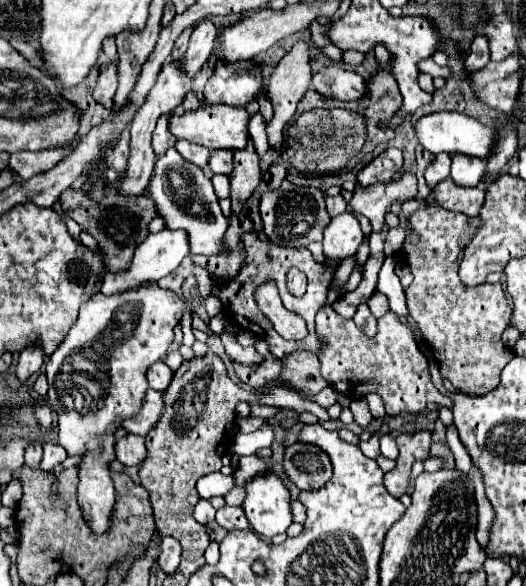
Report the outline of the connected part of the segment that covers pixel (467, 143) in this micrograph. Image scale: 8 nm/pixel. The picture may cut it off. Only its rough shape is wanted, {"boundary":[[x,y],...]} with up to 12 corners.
{"boundary":[[433,112],[415,122],[433,156],[485,158],[493,128],[461,112]]}

